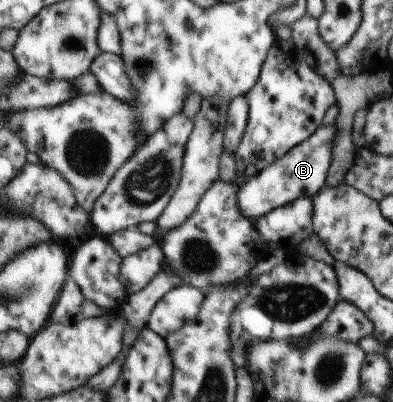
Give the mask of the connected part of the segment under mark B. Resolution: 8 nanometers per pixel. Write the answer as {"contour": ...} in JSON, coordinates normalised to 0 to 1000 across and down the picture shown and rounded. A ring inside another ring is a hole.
{"contour":[[[852,308],[817,313],[796,338],[786,338],[781,348],[748,363],[695,408],[631,443],[626,455],[608,465],[603,480],[606,510],[618,537],[649,552],[705,515],[725,512],[766,490],[794,493],[804,478],[812,478],[830,458],[835,423],[845,405],[852,328],[858,328]]]}

